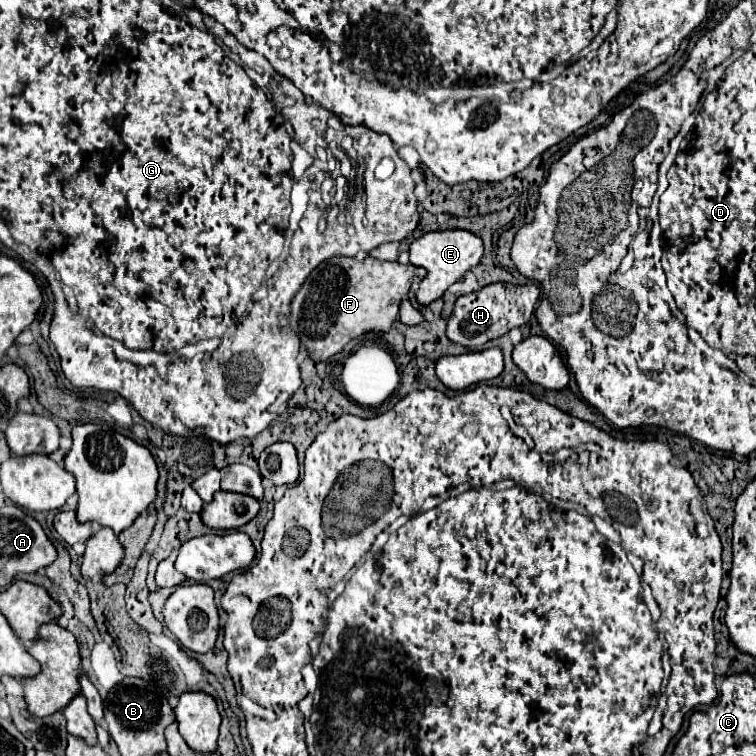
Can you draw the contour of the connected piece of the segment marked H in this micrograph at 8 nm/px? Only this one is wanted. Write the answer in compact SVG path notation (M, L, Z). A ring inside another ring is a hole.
M494 282L494 284L488 284L476 292L464 294L456 300L454 312L448 320L446 334L452 342L458 342L462 346L482 346L488 340L494 340L516 326L528 324L528 320L534 314L538 296L540 296L540 286L536 282L528 282L528 284Z

